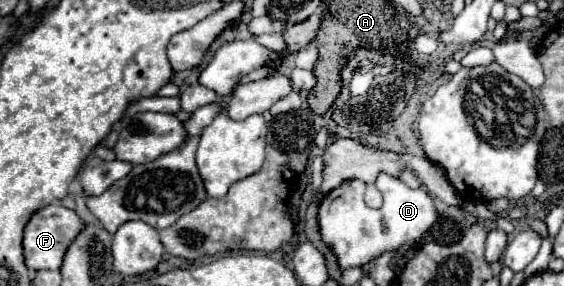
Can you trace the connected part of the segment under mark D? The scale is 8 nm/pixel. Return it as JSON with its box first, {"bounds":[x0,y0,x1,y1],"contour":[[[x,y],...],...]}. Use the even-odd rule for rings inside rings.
{"bounds":[319,173,439,269],"contour":[[[379,173],[375,185],[383,195],[381,209],[365,205],[363,195],[367,185],[357,179],[341,183],[337,189],[327,193],[319,205],[321,237],[337,255],[341,269],[363,267],[385,251],[397,251],[403,245],[419,243],[439,219],[435,201],[425,189],[411,189],[401,179],[387,173]]]}

